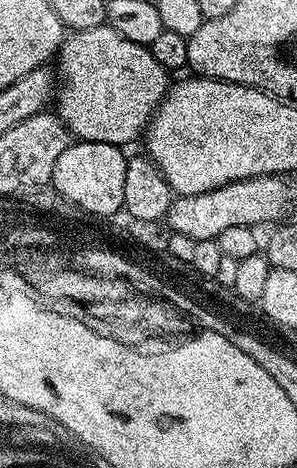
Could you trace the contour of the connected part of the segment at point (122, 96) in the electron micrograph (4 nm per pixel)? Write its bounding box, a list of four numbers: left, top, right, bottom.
[58,26,170,148]

